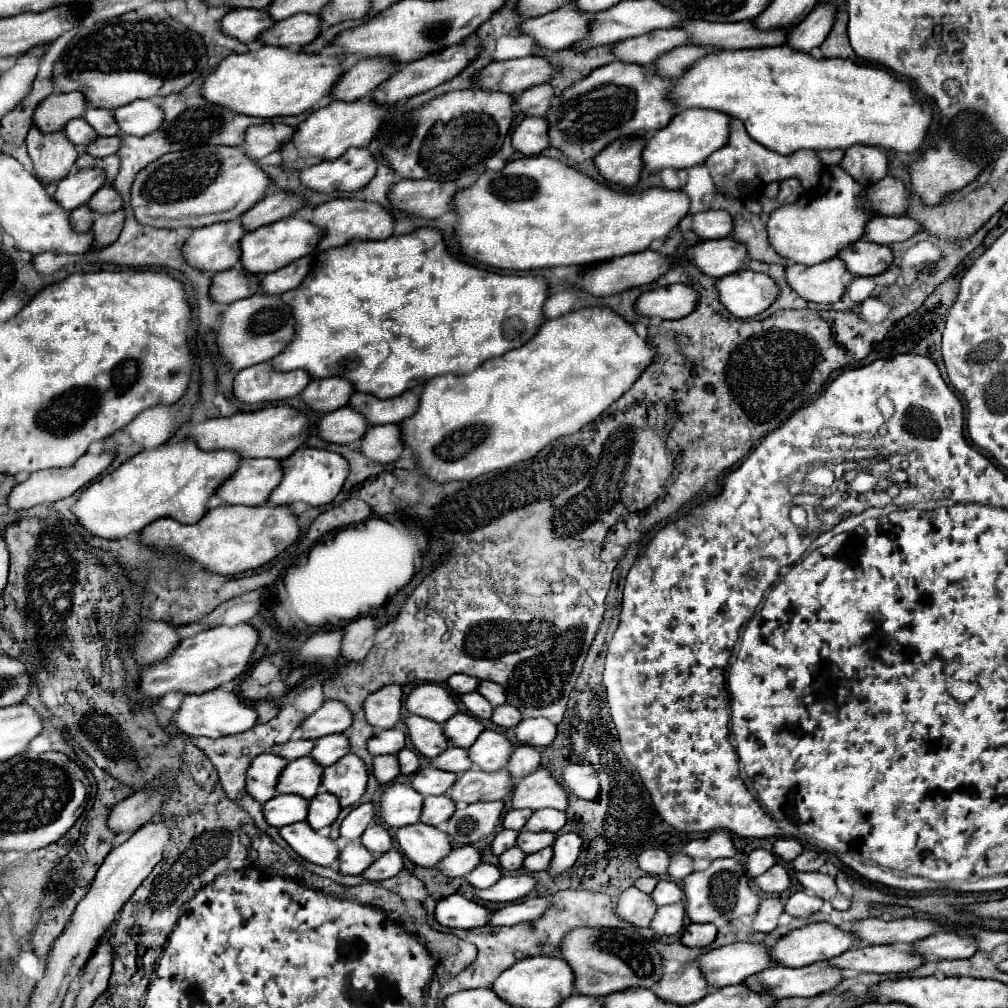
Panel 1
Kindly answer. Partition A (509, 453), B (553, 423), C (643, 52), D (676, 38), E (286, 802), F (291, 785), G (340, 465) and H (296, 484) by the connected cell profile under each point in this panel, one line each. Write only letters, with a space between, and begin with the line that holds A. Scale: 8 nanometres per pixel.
A B
C D
E
F
G H

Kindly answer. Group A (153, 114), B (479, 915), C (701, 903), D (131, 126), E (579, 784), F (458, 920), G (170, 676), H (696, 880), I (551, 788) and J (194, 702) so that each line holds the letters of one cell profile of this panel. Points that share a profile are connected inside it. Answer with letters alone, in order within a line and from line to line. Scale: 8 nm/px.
A D
B F
C H
E
G
I
J

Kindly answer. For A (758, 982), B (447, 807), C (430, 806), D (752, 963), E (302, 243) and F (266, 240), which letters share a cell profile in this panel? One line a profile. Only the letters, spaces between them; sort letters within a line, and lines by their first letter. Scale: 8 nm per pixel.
A
B C
D
E F

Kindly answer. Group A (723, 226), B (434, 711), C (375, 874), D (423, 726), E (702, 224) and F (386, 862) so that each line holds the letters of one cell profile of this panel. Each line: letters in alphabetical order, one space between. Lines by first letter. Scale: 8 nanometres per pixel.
A E
B
C F
D

